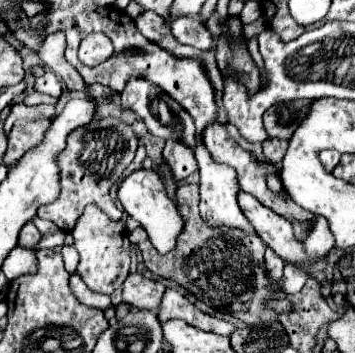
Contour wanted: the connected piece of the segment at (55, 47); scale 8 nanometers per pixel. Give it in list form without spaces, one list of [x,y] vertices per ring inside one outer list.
[[[57,31],[46,37],[44,47],[38,53],[38,57],[42,59],[42,63],[54,71],[60,79],[66,81],[68,91],[88,91],[82,75],[64,59],[64,51],[66,47],[65,35],[62,31]]]

